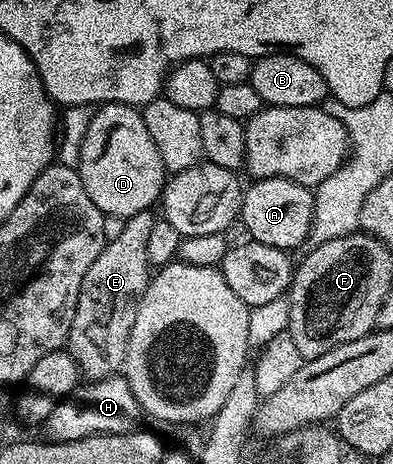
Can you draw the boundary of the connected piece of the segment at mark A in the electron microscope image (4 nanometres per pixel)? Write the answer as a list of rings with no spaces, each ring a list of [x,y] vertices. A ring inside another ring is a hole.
[[[263,177],[252,182],[253,186],[244,190],[241,199],[240,224],[245,224],[245,229],[252,240],[267,243],[267,247],[279,247],[286,251],[294,251],[301,244],[309,241],[309,232],[313,226],[313,195],[314,190],[307,185],[300,185],[291,179],[282,177]]]

